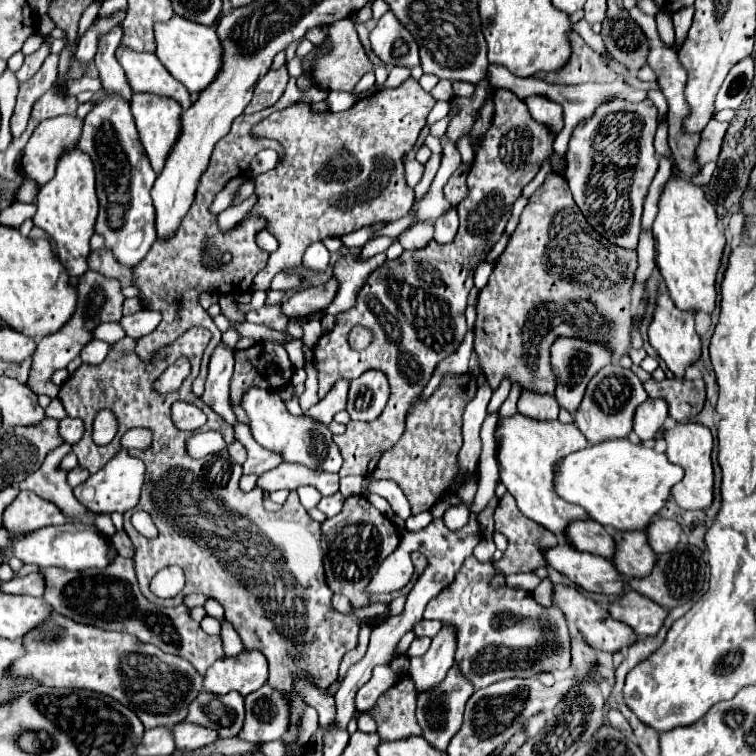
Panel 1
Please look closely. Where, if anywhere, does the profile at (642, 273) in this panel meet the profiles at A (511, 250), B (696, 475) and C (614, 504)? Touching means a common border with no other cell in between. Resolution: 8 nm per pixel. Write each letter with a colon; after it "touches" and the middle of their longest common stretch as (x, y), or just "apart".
A: touches (635, 269)
B: apart
C: apart

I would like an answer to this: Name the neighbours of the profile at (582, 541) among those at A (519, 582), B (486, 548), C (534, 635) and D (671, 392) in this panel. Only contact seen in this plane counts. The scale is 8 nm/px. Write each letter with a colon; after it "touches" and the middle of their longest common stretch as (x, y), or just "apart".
A: apart
B: apart
C: apart
D: apart

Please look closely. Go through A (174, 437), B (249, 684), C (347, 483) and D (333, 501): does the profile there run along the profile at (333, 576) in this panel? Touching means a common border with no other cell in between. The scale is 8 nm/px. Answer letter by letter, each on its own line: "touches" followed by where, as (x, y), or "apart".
A: touches (326, 580)
B: apart
C: touches (354, 494)
D: touches (339, 511)

